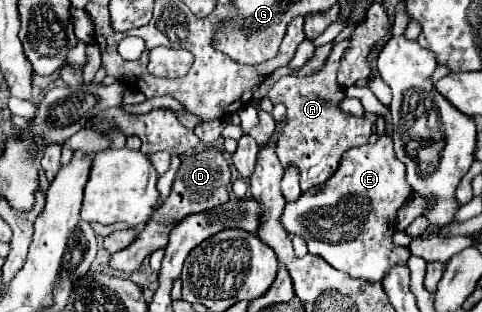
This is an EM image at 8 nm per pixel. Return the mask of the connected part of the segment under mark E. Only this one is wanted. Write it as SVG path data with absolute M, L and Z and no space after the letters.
M380 136L376 144L364 144L344 152L338 170L320 186L306 190L296 202L286 204L282 224L290 234L302 236L308 252L322 256L330 266L362 278L380 282L392 264L406 264L410 248L394 246L392 234L396 212L412 194L404 180L404 164L396 160L392 138Z

